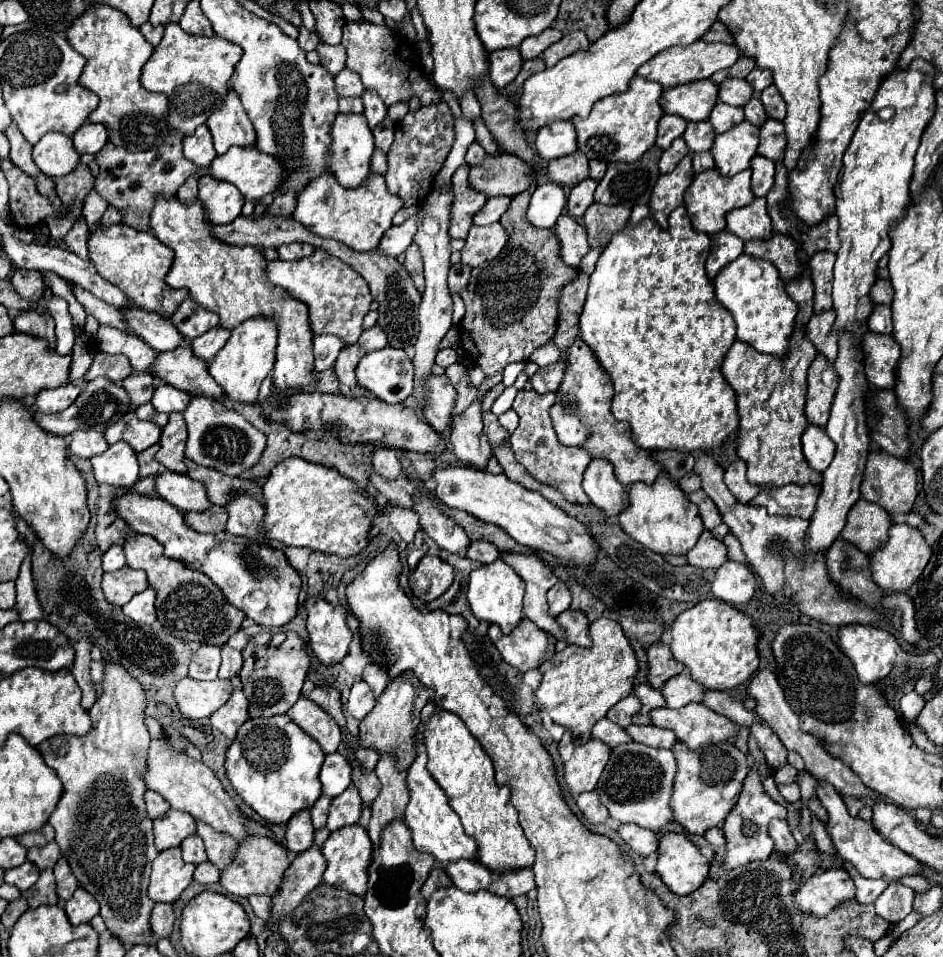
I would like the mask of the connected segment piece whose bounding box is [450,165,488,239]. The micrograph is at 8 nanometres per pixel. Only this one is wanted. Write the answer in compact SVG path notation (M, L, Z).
M462 165L452 175L452 189L456 193L454 207L452 207L452 221L450 221L452 239L466 239L466 235L472 227L474 213L480 211L488 199L484 193L476 191L468 185L468 173L470 173L470 167Z

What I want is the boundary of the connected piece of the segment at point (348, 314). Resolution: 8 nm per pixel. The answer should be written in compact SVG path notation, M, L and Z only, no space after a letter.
M316 249L314 255L302 261L272 261L268 265L268 279L308 305L310 329L314 335L332 333L346 345L356 343L362 335L362 319L372 303L368 283L350 265L332 257L328 251Z

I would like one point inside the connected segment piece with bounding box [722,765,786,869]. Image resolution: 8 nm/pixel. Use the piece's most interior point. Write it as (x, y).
(746, 828)

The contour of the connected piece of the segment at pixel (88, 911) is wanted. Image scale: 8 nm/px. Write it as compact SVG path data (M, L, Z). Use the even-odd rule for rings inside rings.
M78 887L70 901L64 903L64 911L72 925L82 925L88 923L94 915L98 915L98 901L86 889Z

